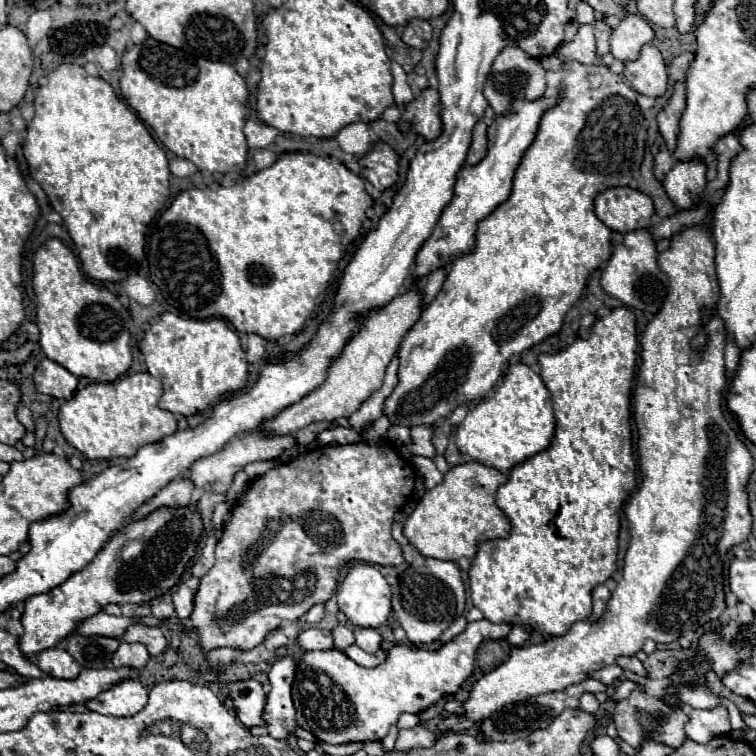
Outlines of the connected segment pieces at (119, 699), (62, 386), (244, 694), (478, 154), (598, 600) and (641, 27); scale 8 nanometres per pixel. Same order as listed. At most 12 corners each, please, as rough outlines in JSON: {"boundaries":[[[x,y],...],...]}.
{"boundaries":[[[124,680],[86,706],[106,716],[134,716],[148,702],[140,680]],[[48,358],[38,362],[34,382],[42,394],[72,398],[78,378]],[[258,680],[230,684],[236,716],[246,728],[266,726],[266,692]],[[484,120],[474,126],[468,164],[478,164],[488,150]],[[600,584],[592,590],[594,602],[592,618],[602,614],[610,590],[606,584]],[[628,14],[610,34],[610,54],[636,60],[652,26]]]}

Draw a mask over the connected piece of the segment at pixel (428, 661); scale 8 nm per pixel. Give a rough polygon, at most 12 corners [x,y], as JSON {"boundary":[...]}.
{"boundary":[[486,638],[396,644],[376,668],[302,652],[296,722],[328,744],[382,740],[400,714],[456,694]]}

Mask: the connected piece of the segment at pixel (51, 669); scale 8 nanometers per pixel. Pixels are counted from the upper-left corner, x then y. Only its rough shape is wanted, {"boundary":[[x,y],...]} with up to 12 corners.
{"boundary":[[62,646],[40,652],[38,666],[52,678],[74,680],[82,670]]}

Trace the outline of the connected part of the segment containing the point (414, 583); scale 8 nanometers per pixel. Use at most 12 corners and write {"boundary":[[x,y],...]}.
{"boundary":[[426,558],[392,586],[412,644],[434,642],[464,612],[454,562]]}

